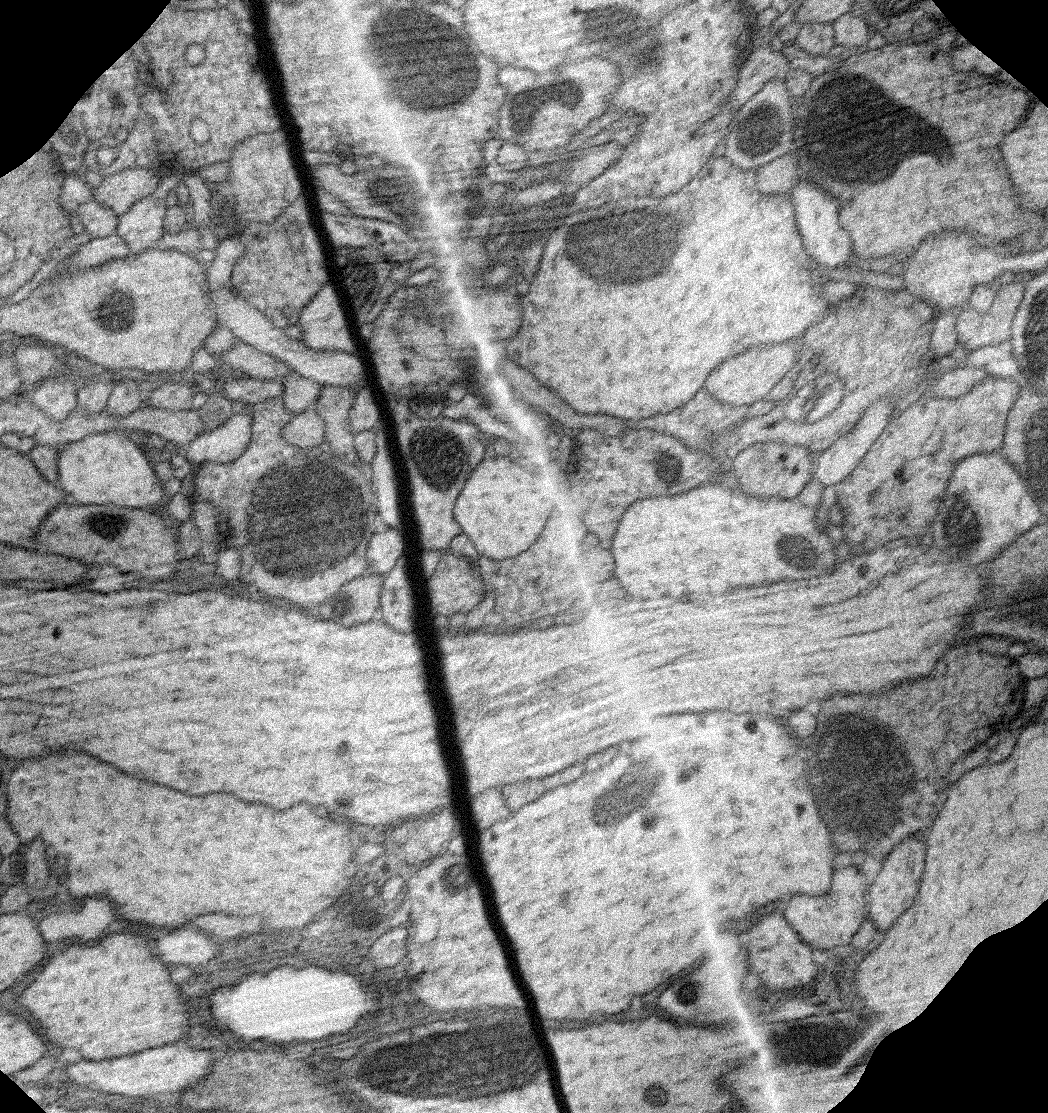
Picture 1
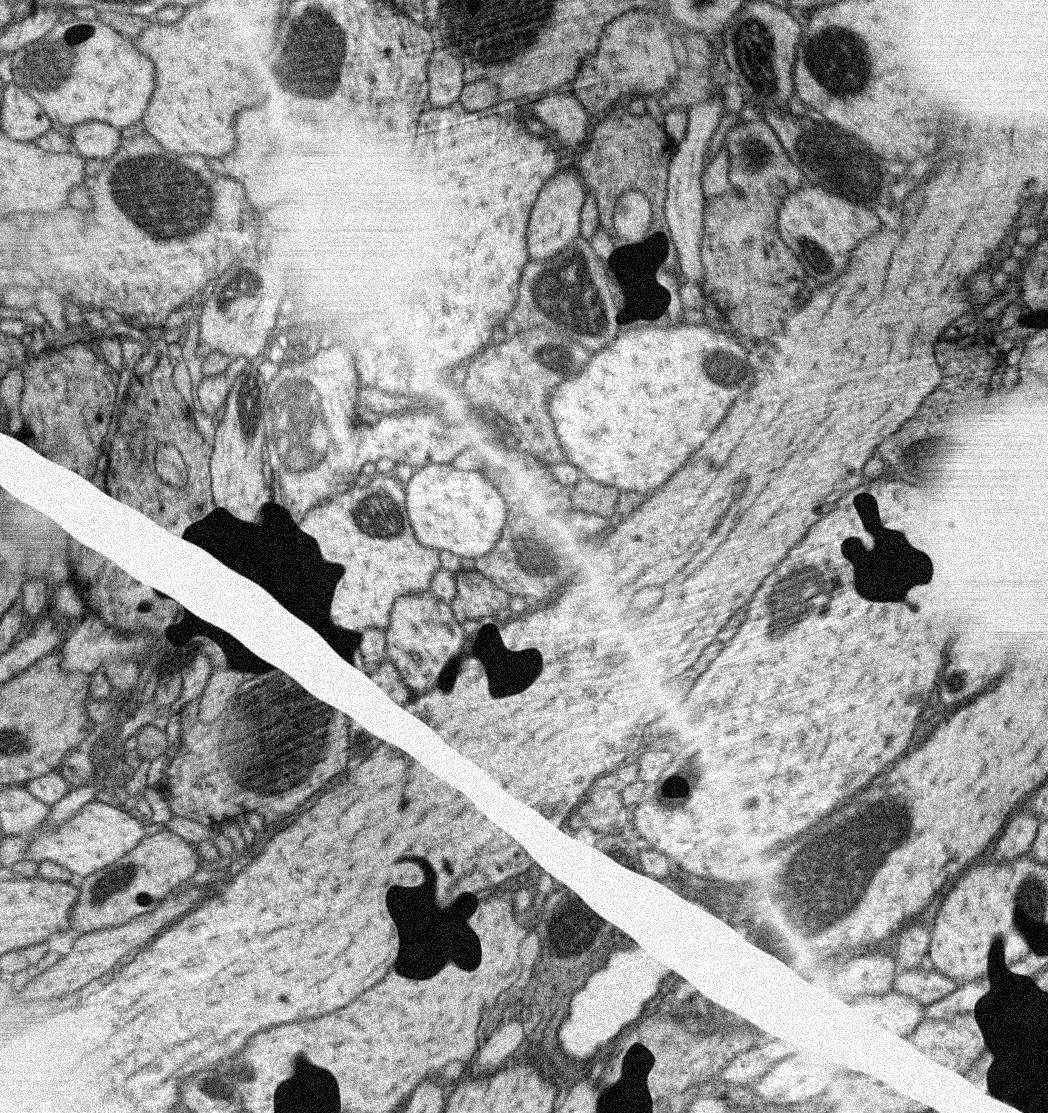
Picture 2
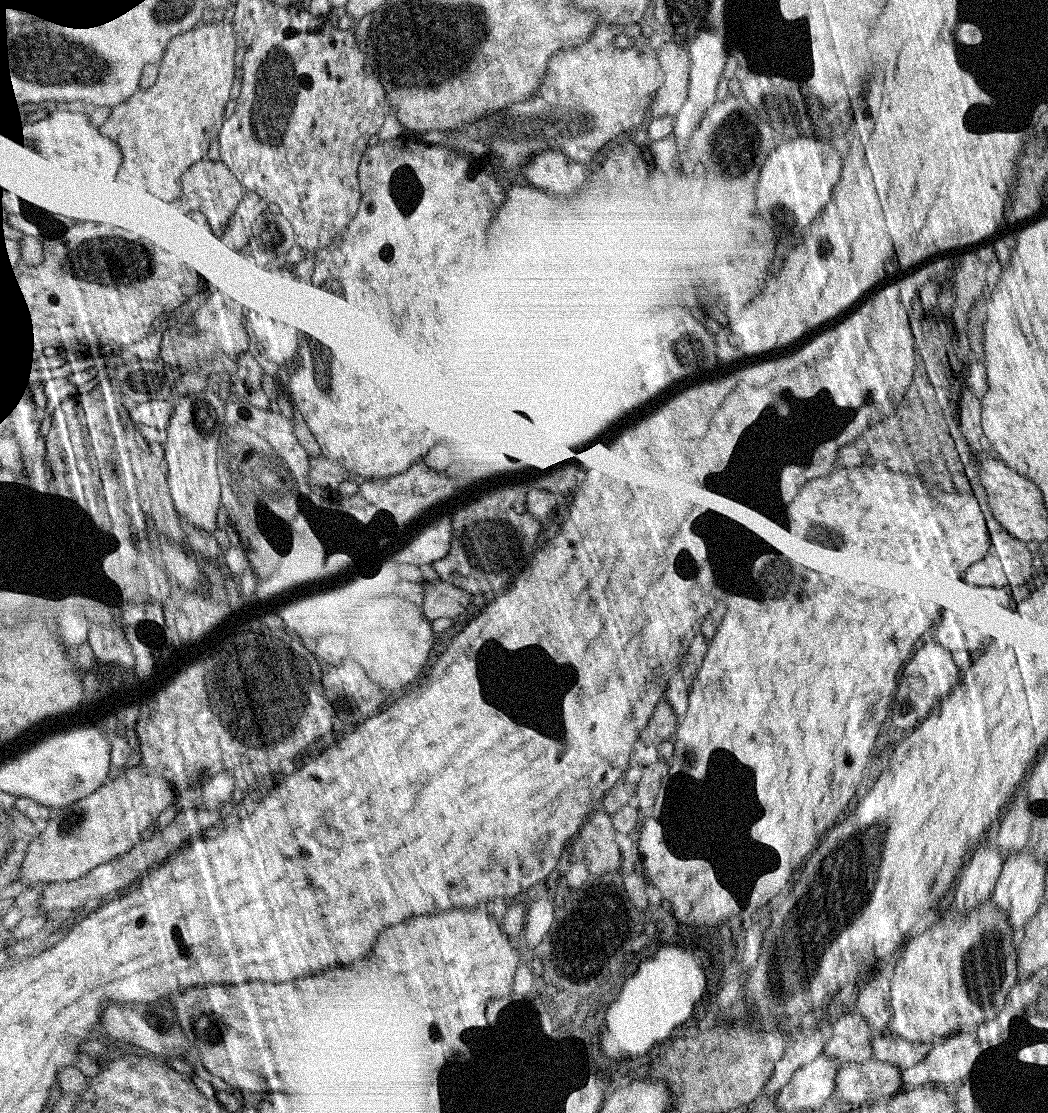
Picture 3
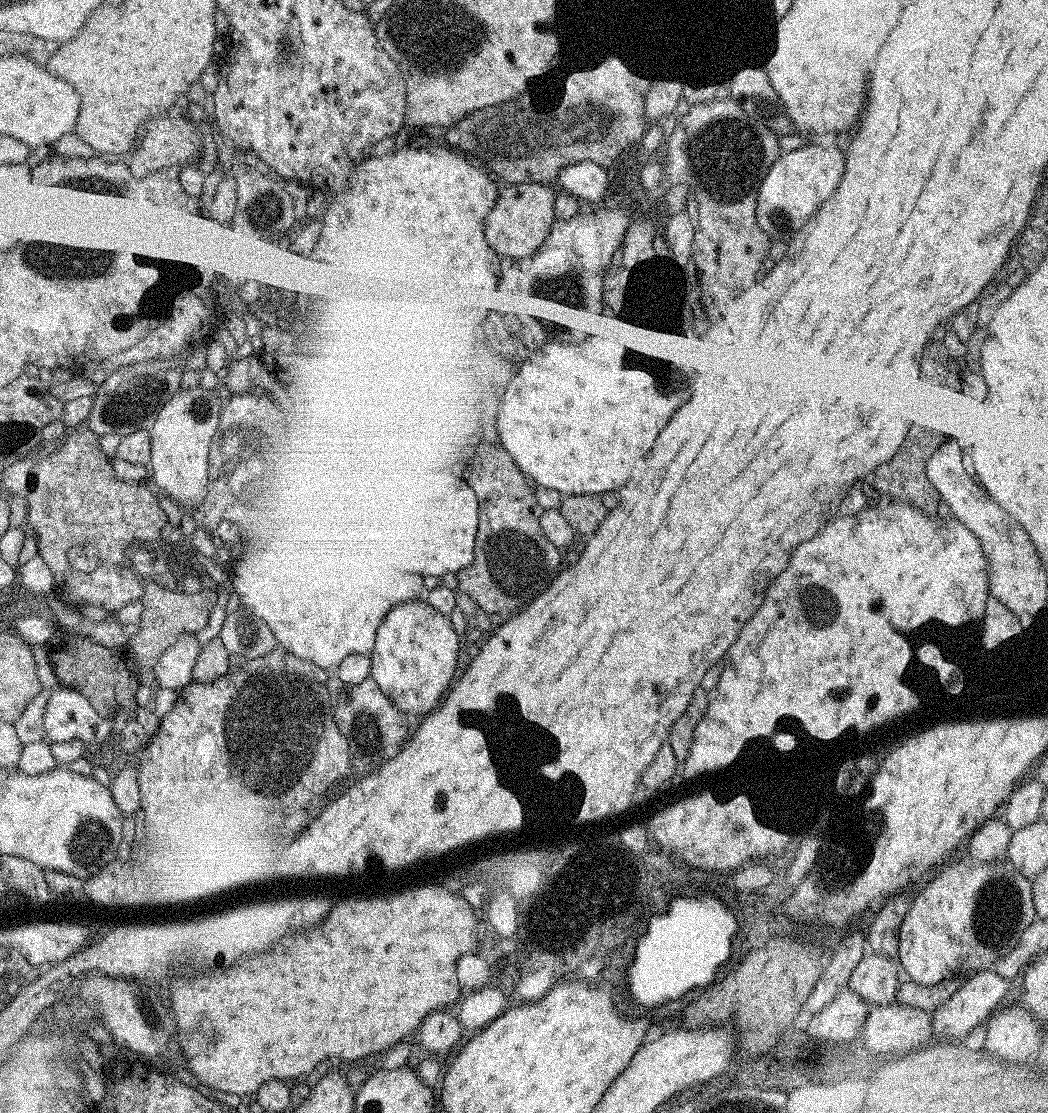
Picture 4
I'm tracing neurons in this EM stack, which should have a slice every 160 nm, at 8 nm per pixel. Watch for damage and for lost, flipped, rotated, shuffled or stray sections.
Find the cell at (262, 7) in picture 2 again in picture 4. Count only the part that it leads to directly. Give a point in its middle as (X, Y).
(130, 63)

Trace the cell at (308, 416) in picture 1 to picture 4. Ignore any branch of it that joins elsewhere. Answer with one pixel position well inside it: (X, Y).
(213, 662)

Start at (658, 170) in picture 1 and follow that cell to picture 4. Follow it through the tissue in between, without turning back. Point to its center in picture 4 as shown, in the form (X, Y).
(306, 84)

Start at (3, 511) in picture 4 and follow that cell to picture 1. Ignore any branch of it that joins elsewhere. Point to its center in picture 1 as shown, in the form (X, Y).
(121, 193)

